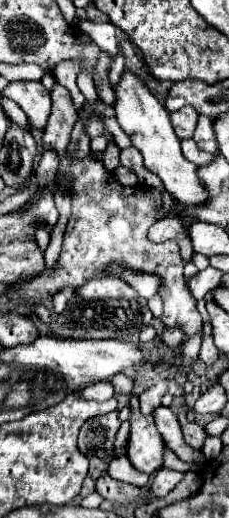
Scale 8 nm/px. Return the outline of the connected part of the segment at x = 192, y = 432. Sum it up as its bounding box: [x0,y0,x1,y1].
[177,409,207,451]

